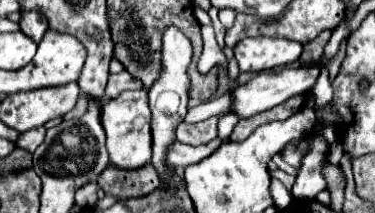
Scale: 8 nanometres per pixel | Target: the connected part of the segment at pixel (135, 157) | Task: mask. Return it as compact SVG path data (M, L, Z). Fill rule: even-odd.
M144 89L120 93L102 105L102 125L106 131L106 149L110 163L118 169L140 169L150 161L150 109Z

